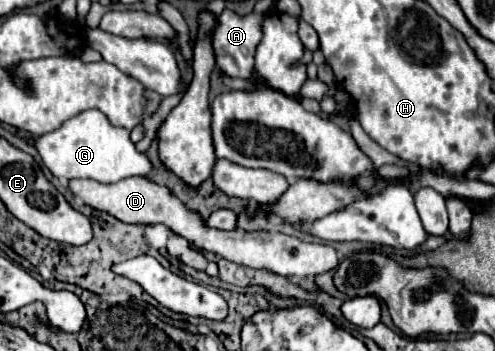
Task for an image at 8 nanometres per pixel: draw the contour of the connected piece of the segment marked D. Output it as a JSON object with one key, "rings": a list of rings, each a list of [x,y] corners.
{"rings":[[[142,176],[124,178],[116,184],[100,184],[96,180],[72,180],[70,190],[74,196],[82,198],[86,206],[94,210],[102,210],[112,214],[114,218],[128,222],[128,224],[152,224],[152,222],[164,222],[170,226],[176,234],[190,240],[192,246],[204,252],[214,252],[220,258],[226,258],[236,264],[244,264],[250,268],[264,268],[280,276],[316,276],[322,272],[328,272],[338,266],[338,254],[332,246],[324,244],[312,244],[302,242],[300,238],[286,236],[280,232],[244,232],[244,230],[214,230],[206,228],[202,218],[190,210],[184,208],[184,204],[170,194],[168,188],[154,184]]]}

